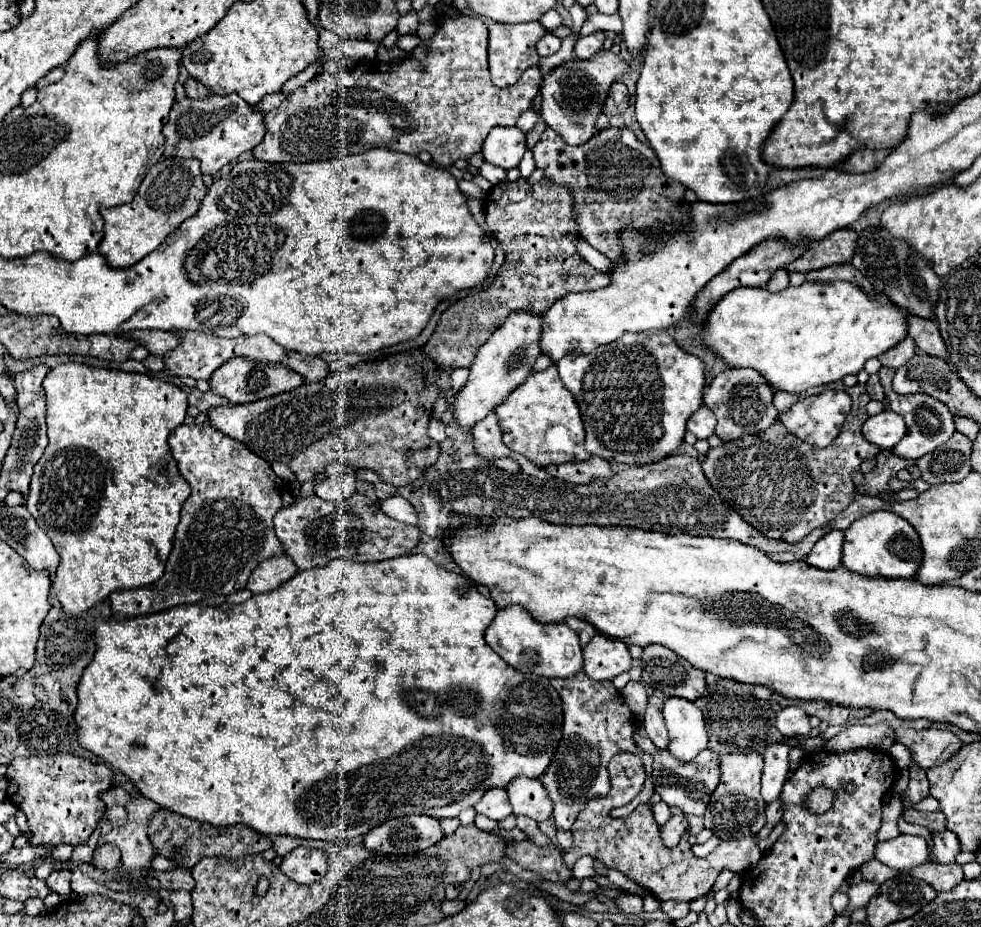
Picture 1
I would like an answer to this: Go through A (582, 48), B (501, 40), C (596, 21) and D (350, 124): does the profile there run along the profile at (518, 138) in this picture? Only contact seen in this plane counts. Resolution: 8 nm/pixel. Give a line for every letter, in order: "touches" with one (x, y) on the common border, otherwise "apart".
A: apart
B: apart
C: apart
D: touches (490, 131)

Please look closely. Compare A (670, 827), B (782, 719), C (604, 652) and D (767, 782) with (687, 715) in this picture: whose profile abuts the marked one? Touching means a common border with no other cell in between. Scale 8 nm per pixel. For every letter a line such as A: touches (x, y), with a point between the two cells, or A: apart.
A: apart
B: apart
C: apart
D: apart

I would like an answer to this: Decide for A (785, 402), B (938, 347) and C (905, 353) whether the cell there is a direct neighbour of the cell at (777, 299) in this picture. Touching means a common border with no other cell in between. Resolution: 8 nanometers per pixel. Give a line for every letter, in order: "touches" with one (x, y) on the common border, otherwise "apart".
A: touches (783, 391)
B: touches (906, 325)
C: touches (890, 347)

